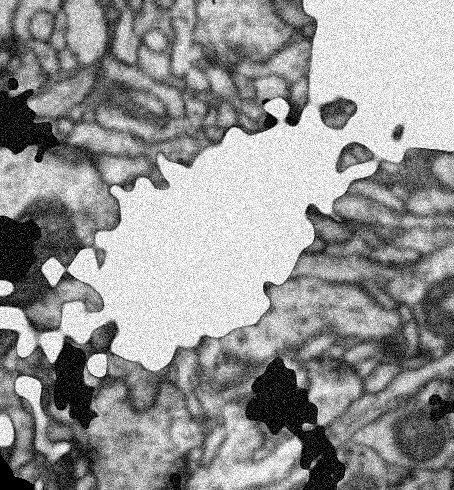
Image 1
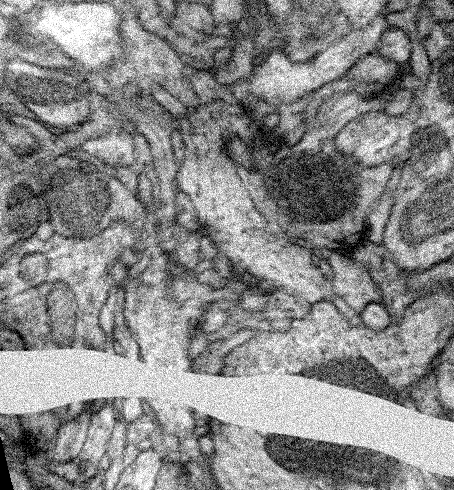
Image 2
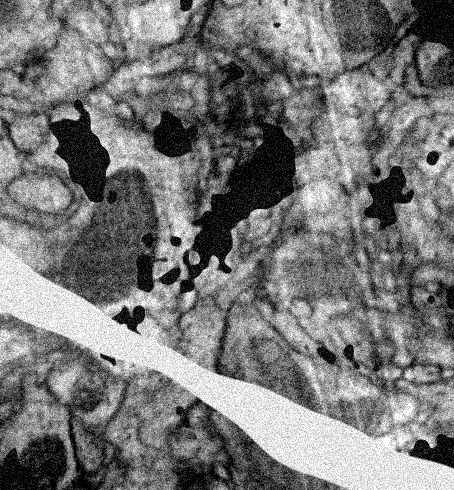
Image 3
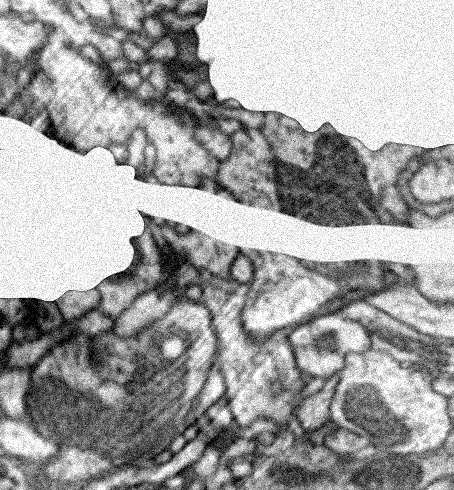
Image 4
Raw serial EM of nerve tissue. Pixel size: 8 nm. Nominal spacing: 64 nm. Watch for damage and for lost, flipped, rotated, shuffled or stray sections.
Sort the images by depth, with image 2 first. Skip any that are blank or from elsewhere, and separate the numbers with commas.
2, 4, 3, 1

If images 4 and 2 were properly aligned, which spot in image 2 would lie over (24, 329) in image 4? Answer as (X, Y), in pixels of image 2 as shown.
(403, 75)

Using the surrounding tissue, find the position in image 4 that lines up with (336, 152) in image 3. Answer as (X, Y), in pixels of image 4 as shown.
(86, 98)

